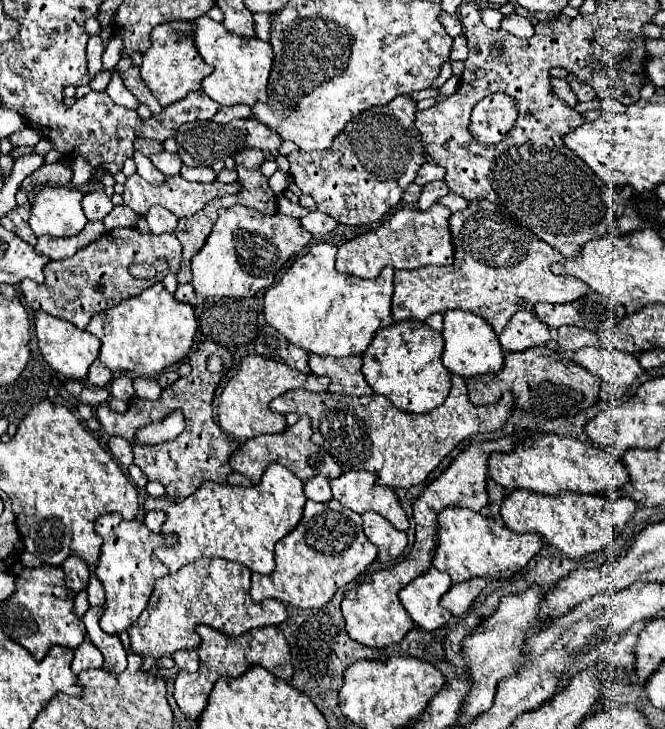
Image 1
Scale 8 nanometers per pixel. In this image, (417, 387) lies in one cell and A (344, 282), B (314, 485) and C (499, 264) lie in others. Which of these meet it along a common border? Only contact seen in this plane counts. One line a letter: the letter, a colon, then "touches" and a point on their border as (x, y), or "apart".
A: touches (374, 336)
B: apart
C: touches (409, 318)

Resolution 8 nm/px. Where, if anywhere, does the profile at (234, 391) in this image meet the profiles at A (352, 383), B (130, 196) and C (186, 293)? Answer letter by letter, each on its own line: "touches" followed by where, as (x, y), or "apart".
A: touches (321, 376)
B: apart
C: apart

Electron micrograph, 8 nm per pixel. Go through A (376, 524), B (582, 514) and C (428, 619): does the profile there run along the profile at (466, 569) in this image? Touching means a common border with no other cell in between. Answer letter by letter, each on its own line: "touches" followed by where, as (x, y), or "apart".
A: apart
B: touches (520, 531)
C: touches (444, 572)

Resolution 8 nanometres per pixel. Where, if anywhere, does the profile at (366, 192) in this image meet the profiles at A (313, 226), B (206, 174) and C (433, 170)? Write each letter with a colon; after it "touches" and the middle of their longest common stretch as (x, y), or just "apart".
A: touches (329, 215)
B: apart
C: touches (418, 171)

